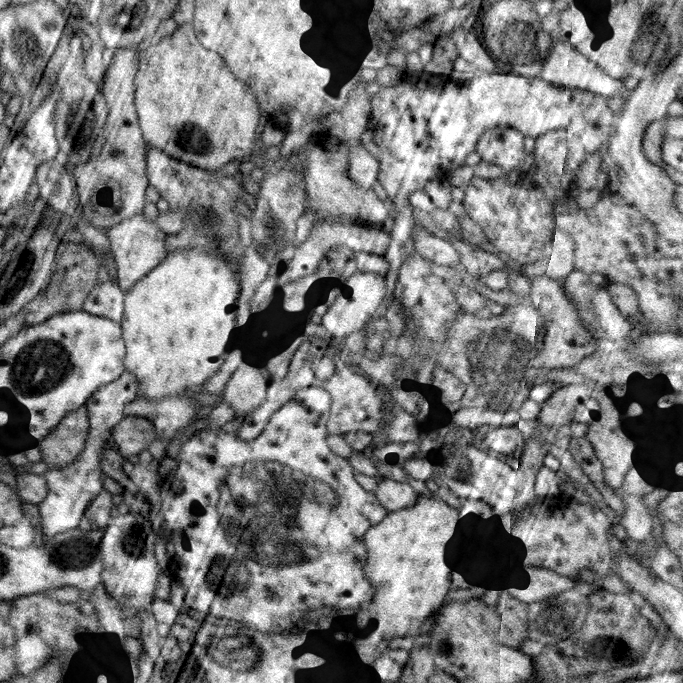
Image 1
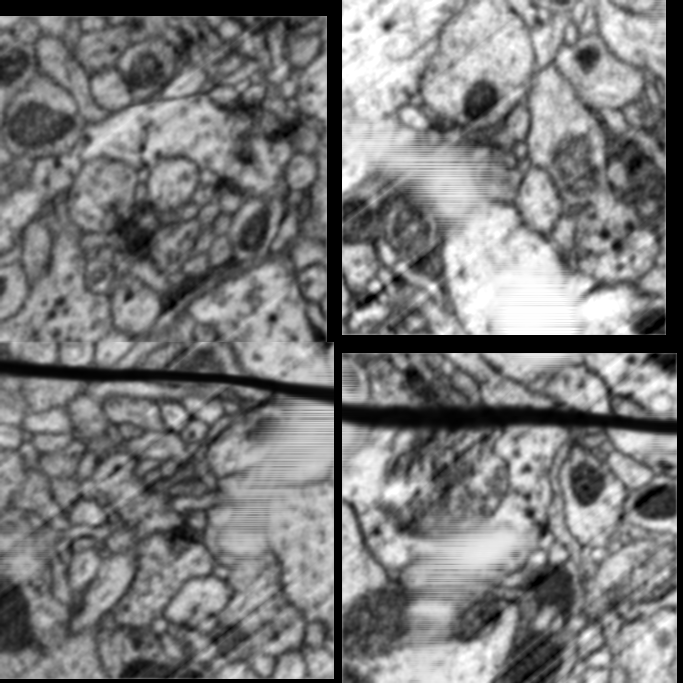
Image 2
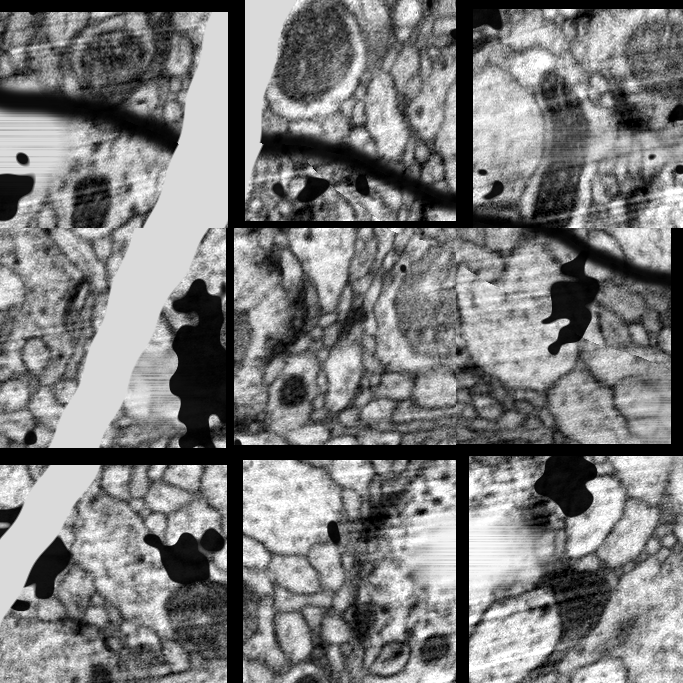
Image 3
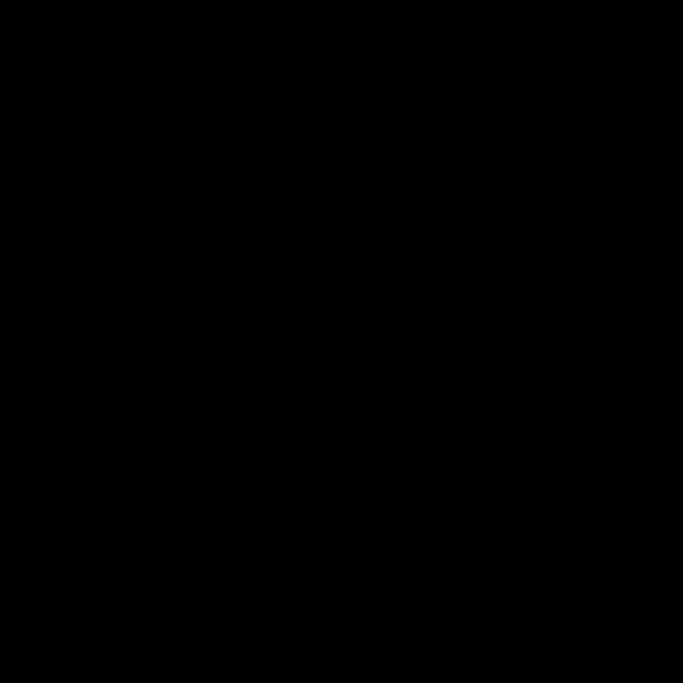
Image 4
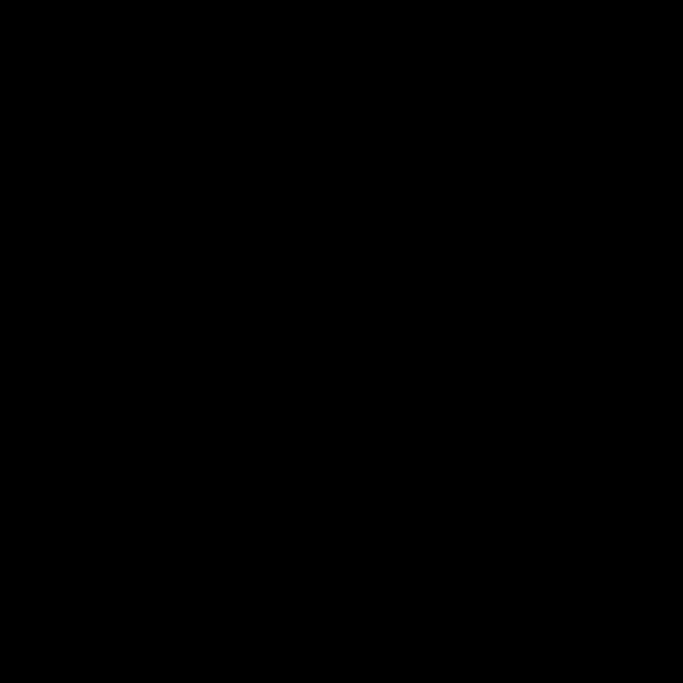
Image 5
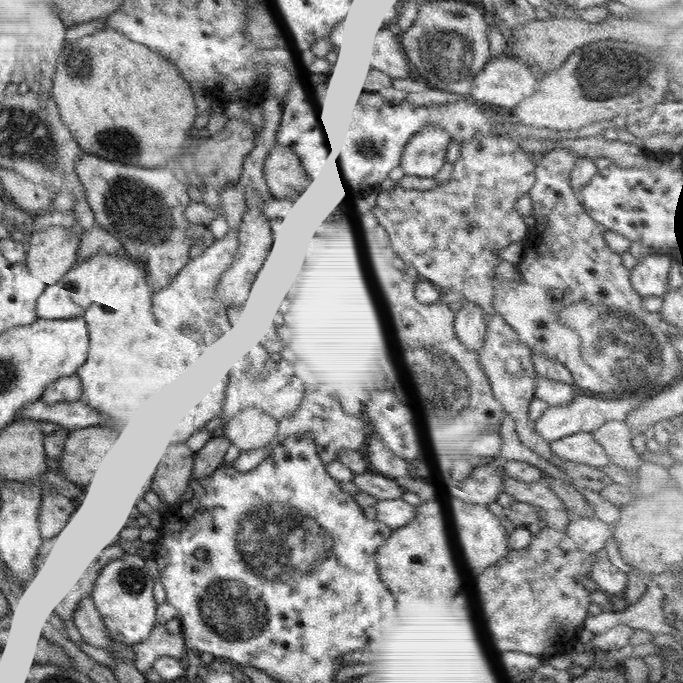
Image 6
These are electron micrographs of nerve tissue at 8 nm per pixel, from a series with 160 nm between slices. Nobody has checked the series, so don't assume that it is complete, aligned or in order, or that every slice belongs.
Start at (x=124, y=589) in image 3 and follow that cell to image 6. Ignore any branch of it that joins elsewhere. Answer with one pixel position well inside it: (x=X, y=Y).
(x=530, y=604)

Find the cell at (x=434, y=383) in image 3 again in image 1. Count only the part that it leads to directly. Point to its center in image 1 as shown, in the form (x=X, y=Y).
(x=247, y=390)

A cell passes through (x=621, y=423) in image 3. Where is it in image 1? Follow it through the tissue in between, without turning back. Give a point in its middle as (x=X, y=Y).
(x=132, y=436)

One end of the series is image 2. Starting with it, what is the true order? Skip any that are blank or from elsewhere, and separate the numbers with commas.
2, 1, 6, 3

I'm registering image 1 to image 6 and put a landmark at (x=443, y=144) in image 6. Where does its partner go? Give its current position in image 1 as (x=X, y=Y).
(x=515, y=125)

